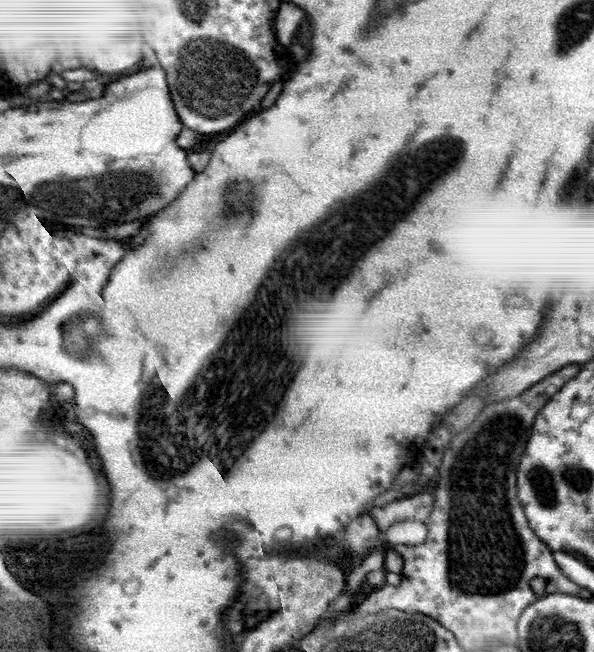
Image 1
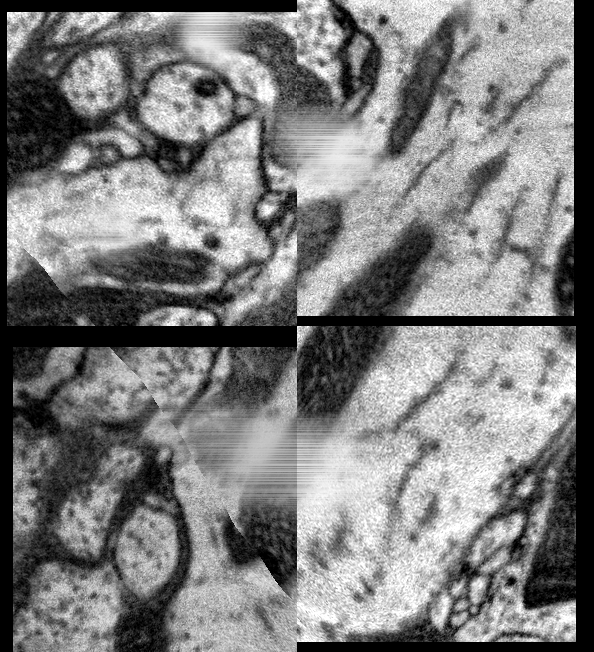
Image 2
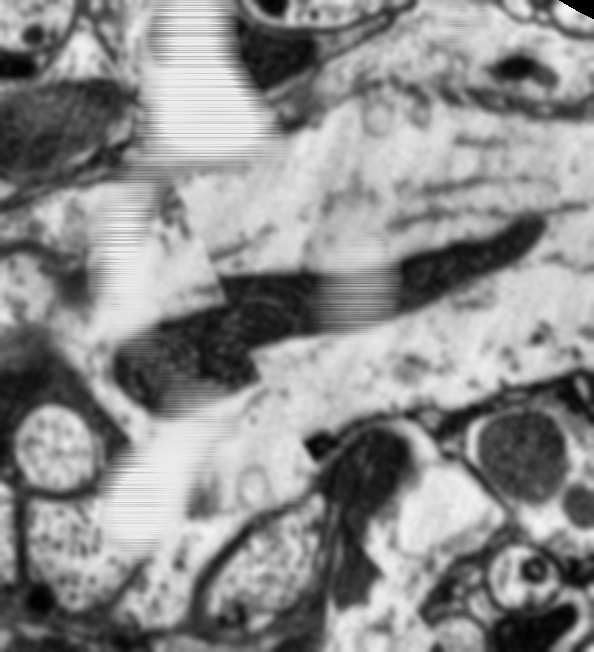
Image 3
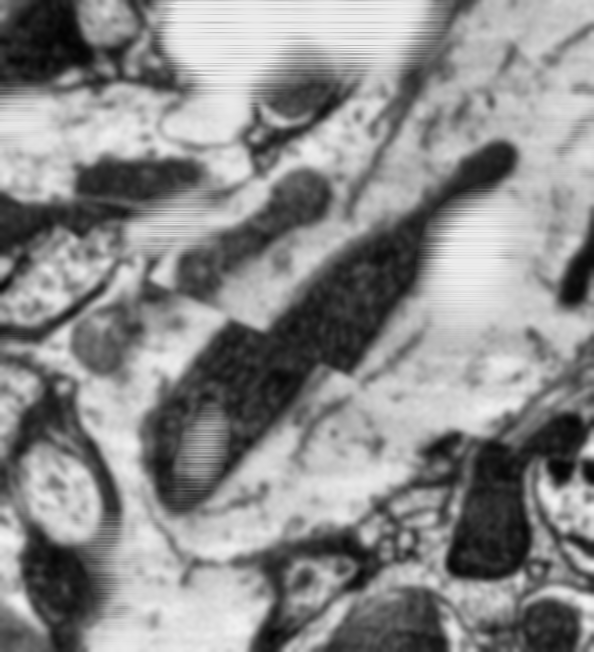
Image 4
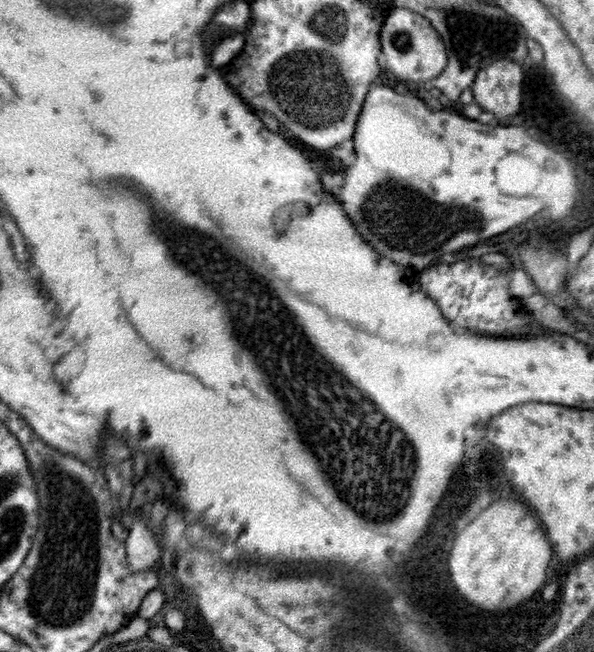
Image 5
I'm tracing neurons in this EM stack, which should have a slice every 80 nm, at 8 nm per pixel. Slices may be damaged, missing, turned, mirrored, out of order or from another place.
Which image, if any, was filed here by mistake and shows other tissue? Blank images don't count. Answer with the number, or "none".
none

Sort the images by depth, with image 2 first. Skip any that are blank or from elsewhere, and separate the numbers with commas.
2, 4, 1, 3, 5

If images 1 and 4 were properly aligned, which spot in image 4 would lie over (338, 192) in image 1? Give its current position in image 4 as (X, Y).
(401, 197)

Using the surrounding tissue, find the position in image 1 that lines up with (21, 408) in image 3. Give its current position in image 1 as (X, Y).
(76, 541)

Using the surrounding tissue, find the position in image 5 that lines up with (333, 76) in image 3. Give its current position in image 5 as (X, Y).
(52, 423)

